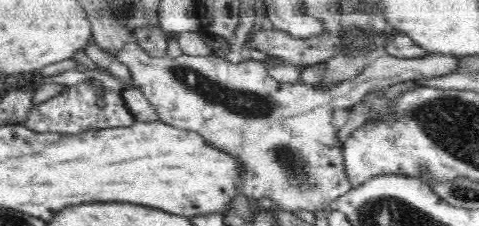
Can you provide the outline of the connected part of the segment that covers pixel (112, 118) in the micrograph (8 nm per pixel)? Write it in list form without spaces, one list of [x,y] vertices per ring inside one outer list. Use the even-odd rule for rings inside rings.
[[[89,81],[84,85],[78,85],[78,87],[69,87],[67,92],[58,94],[32,109],[24,125],[32,132],[41,135],[74,137],[74,135],[82,135],[82,133],[106,131],[108,129],[130,129],[131,125],[136,122],[118,93],[111,93],[106,90],[105,102],[104,107],[98,107],[95,89]]]

